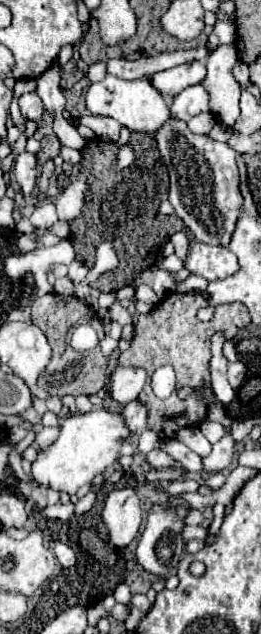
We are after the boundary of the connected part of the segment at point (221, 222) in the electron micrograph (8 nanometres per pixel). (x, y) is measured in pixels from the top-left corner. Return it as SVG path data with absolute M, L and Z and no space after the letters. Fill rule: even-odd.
M169 118L155 134L151 134L151 138L157 140L159 154L169 168L169 202L173 204L177 216L195 234L195 240L227 246L243 206L235 164L237 152L227 142L193 134L187 124L177 118Z

